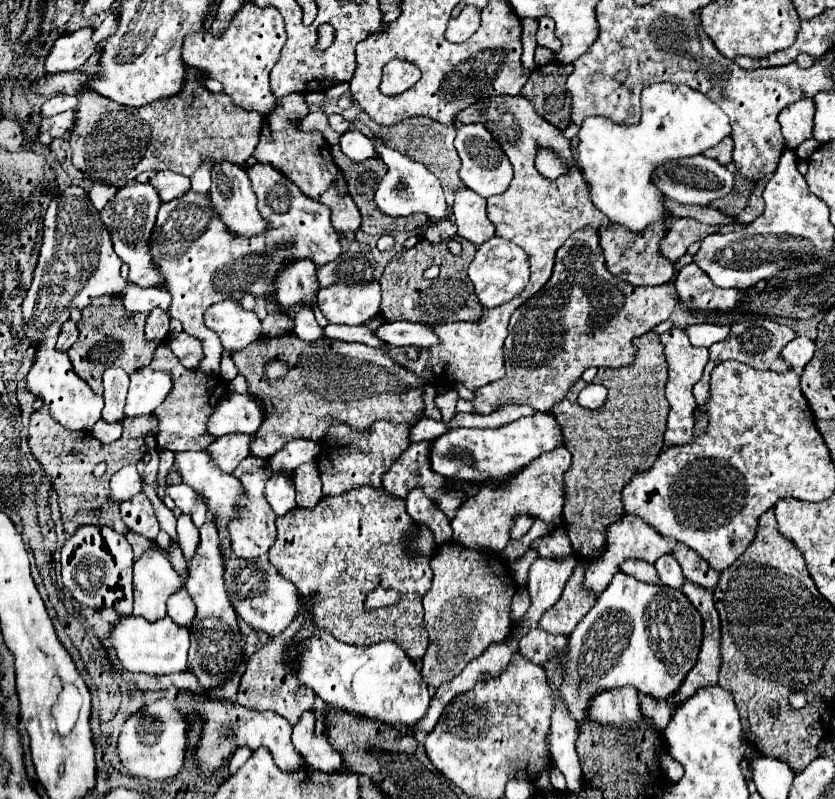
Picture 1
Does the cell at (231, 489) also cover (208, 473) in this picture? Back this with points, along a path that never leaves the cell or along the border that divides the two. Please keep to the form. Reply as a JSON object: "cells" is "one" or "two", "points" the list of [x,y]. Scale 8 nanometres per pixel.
{"cells":"one","points":[[220,483]]}

